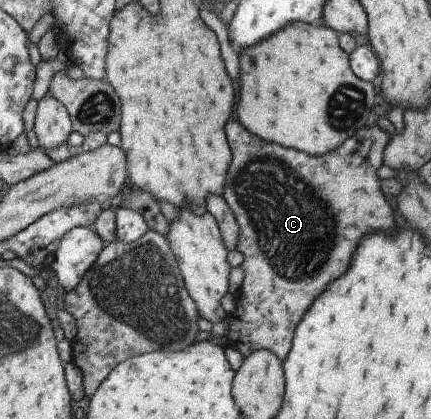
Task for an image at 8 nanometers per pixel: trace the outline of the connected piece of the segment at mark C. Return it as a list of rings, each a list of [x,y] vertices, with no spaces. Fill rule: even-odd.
[[[231,118],[225,124],[225,136],[233,158],[225,174],[221,196],[238,226],[235,250],[243,255],[240,264],[243,278],[235,291],[239,292],[239,298],[235,299],[235,312],[225,313],[225,317],[237,318],[241,326],[229,326],[227,322],[228,335],[224,338],[243,357],[253,349],[267,349],[283,360],[289,350],[293,326],[301,320],[301,314],[309,308],[309,302],[325,288],[329,278],[345,270],[353,240],[367,230],[393,230],[391,206],[383,198],[375,174],[375,169],[382,164],[383,150],[393,135],[370,121],[365,128],[349,136],[341,146],[323,156],[309,156],[299,150],[287,150],[283,146],[259,140]],[[335,240],[339,240],[339,244],[341,240],[349,240],[345,242],[345,252],[339,256],[339,260],[325,256],[325,250]]]

